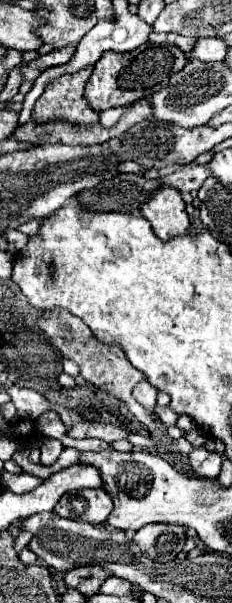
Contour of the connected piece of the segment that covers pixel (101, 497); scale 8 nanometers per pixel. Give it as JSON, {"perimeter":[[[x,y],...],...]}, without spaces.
{"perimeter":[[[74,490],[64,494],[56,506],[54,512],[64,518],[90,522],[90,524],[104,524],[112,510],[112,498],[106,490]]]}

